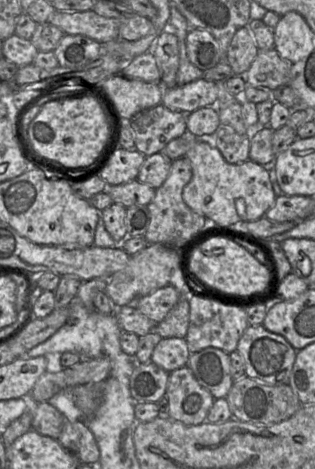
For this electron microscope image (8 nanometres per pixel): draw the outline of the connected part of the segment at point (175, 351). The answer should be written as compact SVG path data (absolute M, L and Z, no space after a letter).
M157 338L151 362L170 373L185 366L189 356L185 338Z

